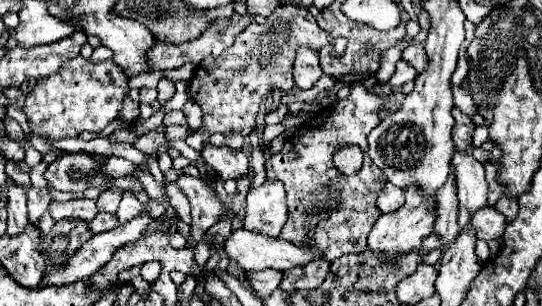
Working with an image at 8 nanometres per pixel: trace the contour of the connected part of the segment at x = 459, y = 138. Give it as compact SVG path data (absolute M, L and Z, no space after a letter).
M454 107L452 115L456 119L456 125L452 129L452 139L456 143L456 151L472 151L474 149L474 145L472 145L472 133L476 129L474 121L468 115L464 115L458 107Z

